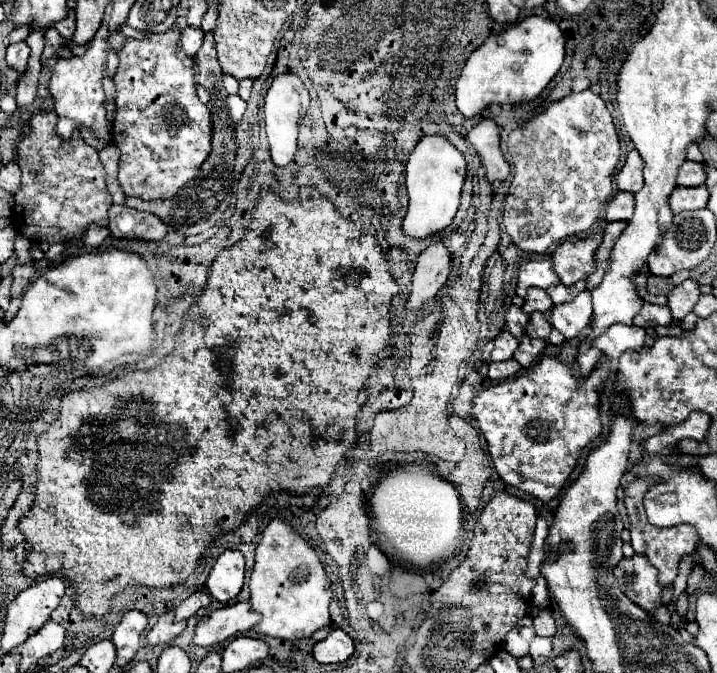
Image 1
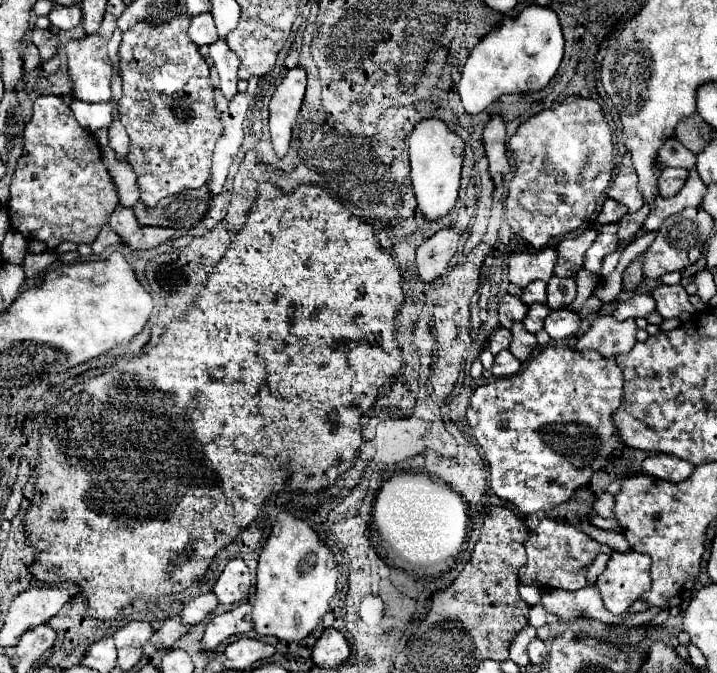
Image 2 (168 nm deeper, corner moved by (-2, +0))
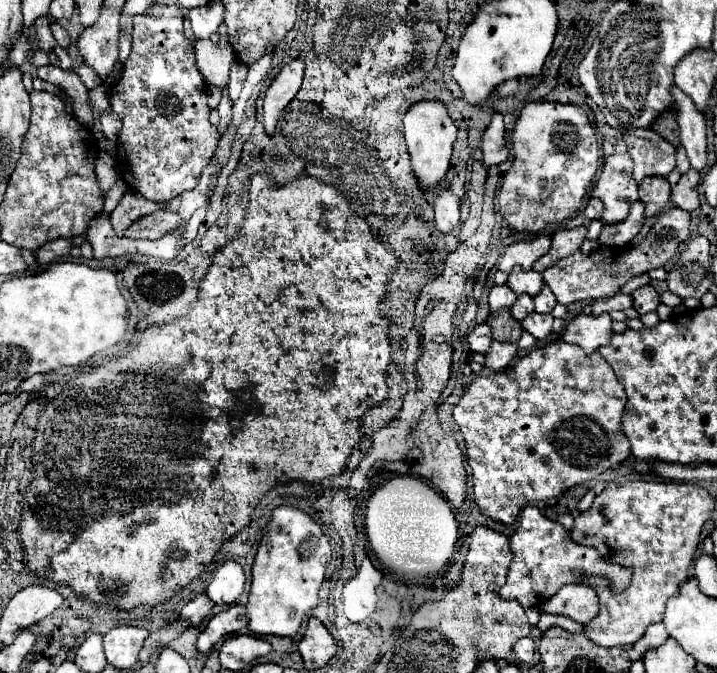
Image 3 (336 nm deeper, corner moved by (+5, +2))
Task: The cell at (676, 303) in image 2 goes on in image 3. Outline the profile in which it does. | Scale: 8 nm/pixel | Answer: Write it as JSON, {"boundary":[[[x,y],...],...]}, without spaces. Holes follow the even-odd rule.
{"boundary":[[[648,284],[648,286],[642,286],[642,288],[638,288],[638,290],[634,290],[632,294],[632,300],[634,300],[634,310],[642,316],[642,314],[646,314],[646,312],[652,312],[652,310],[656,310],[656,306],[660,304],[660,300],[658,300],[658,292]]]}

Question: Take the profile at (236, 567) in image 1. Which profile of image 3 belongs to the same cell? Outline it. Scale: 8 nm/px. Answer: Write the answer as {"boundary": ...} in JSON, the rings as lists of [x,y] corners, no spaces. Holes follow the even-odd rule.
{"boundary":[[[224,562],[214,580],[208,584],[208,598],[218,604],[218,606],[224,606],[224,604],[232,604],[240,598],[240,594],[244,592],[244,570],[238,562]]]}

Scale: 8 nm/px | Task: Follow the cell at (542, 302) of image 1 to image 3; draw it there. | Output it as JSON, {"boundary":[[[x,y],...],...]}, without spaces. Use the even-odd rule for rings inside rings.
{"boundary":[[[512,270],[512,274],[508,276],[508,282],[506,282],[508,286],[510,286],[510,290],[516,294],[516,296],[520,296],[520,294],[528,294],[528,296],[536,296],[540,290],[542,290],[542,286],[544,286],[544,282],[542,282],[542,276],[538,274],[538,272],[534,272],[534,270]]]}

